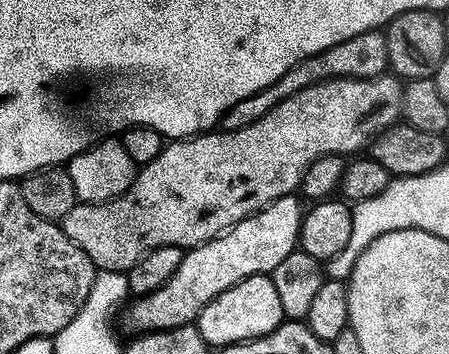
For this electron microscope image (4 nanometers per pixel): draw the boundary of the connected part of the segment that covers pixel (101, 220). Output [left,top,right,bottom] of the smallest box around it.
[62,73,398,273]

